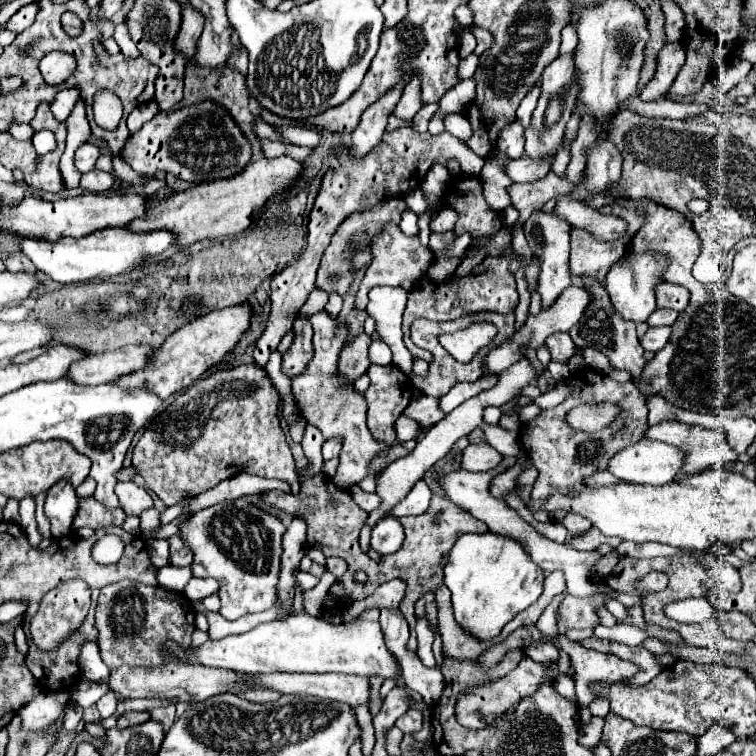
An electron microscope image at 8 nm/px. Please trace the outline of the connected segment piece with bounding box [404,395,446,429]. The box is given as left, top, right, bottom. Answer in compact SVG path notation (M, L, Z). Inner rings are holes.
M424 395L422 399L410 403L410 405L406 407L404 415L416 419L418 423L424 425L424 429L428 429L428 427L432 427L434 423L438 423L440 419L446 417L446 413L440 409L438 401L440 401L438 397L428 397L428 395Z

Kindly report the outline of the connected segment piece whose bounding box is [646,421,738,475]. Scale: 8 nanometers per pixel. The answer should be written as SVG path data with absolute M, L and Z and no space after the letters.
M662 421L654 427L648 427L646 437L674 445L684 453L684 463L690 471L680 471L682 475L694 475L694 473L700 473L700 469L710 469L714 465L720 467L724 463L738 461L738 455L736 455L736 451L730 449L730 445L726 441L726 433L722 429L704 429L700 425L686 425L680 421Z

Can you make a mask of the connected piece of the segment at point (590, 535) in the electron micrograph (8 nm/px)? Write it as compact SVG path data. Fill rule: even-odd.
M588 529L588 533L584 533L584 535L580 535L580 537L574 537L572 541L570 541L570 545L572 547L576 547L576 549L582 549L582 551L592 551L592 549L598 549L600 545L610 545L610 547L618 547L622 541L620 539L616 539L616 537L606 537L606 535L602 535L598 529Z

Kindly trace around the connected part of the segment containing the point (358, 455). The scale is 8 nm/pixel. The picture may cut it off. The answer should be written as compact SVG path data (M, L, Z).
M325 310L308 315L308 319L314 327L316 355L308 363L310 367L306 367L306 371L294 379L292 387L294 387L296 401L300 403L300 409L302 409L304 417L308 419L308 423L318 427L324 435L324 439L330 439L330 437L344 439L344 447L340 453L340 465L338 465L338 471L332 477L332 481L338 483L338 487L342 487L342 489L350 489L352 485L358 485L364 477L372 475L370 461L378 455L376 451L382 453L382 451L388 451L390 447L386 447L382 441L376 441L370 435L370 429L366 427L366 399L362 395L358 395L352 387L346 387L338 381L336 363L338 363L338 355L340 355L344 339L346 339L344 325L340 321L332 321Z

